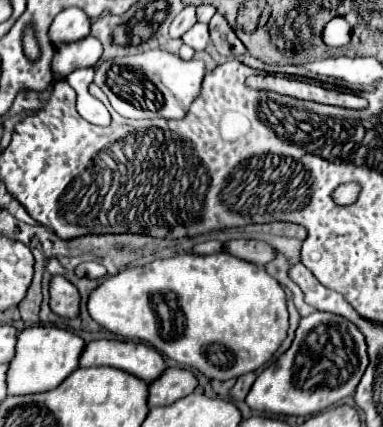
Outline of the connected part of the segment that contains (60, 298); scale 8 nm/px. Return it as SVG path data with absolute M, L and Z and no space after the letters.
M63 277L51 279L51 311L63 317L77 317L79 315L79 293L77 289Z

